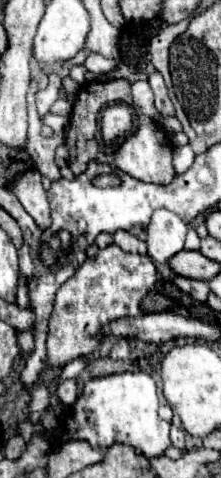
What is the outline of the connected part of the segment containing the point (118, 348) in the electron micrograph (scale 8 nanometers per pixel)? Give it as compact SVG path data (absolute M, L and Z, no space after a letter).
M118 340L114 346L112 346L112 352L110 352L110 358L114 360L124 360L130 356L130 348L128 348L128 342L126 340Z

